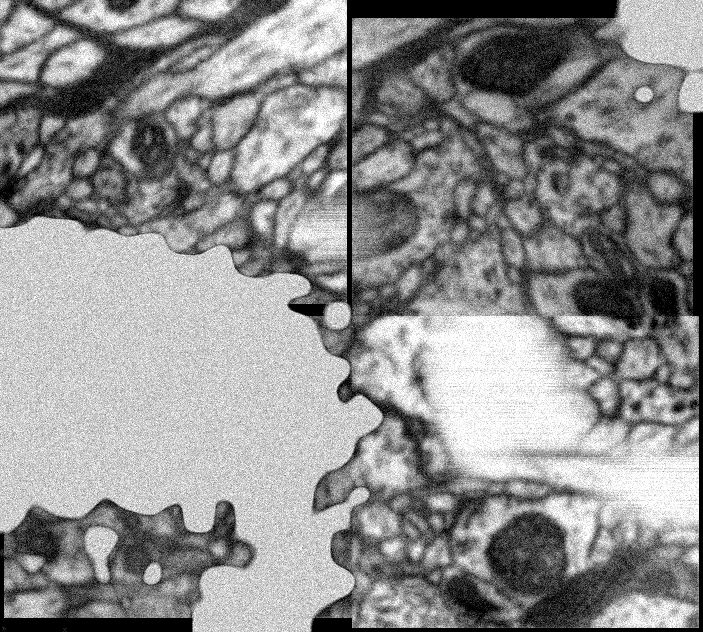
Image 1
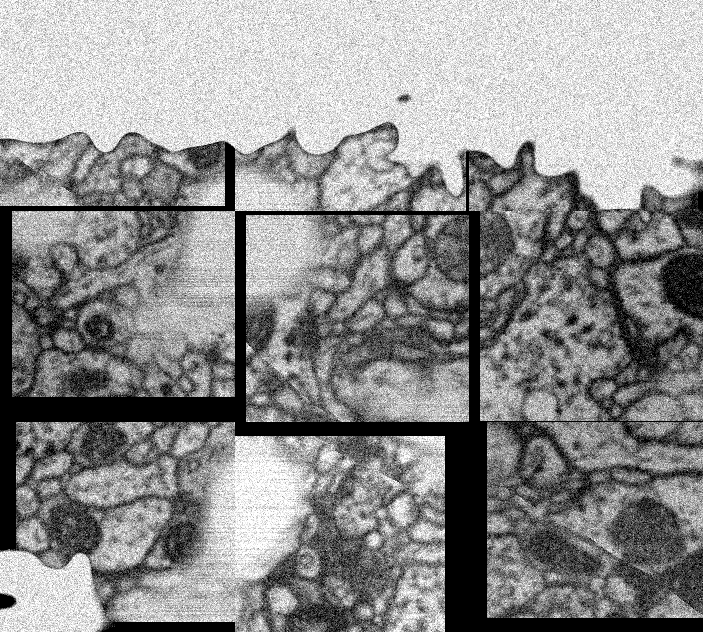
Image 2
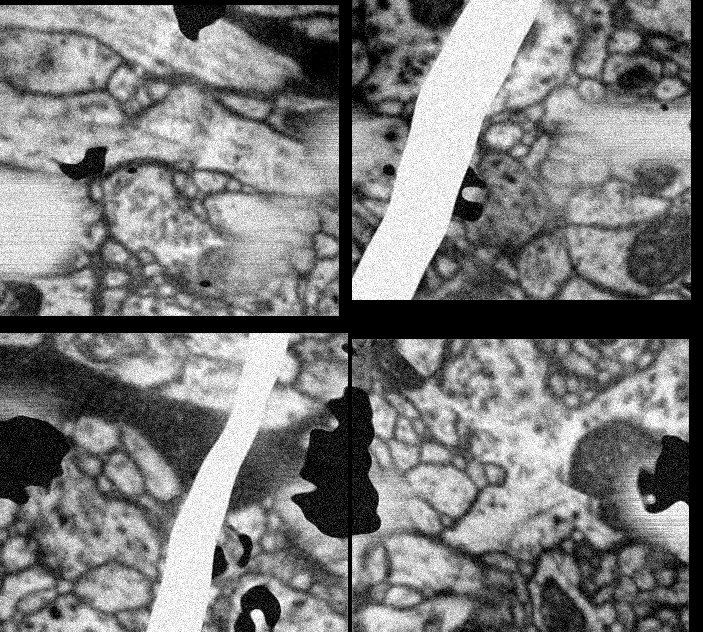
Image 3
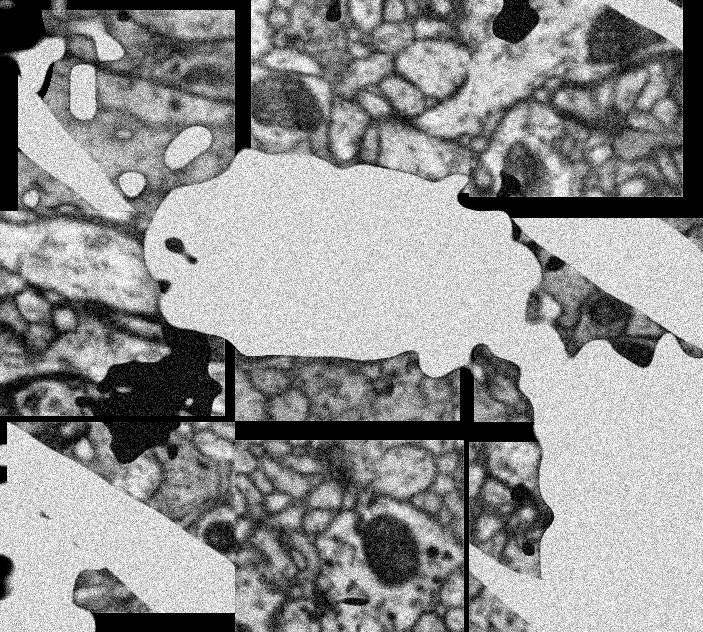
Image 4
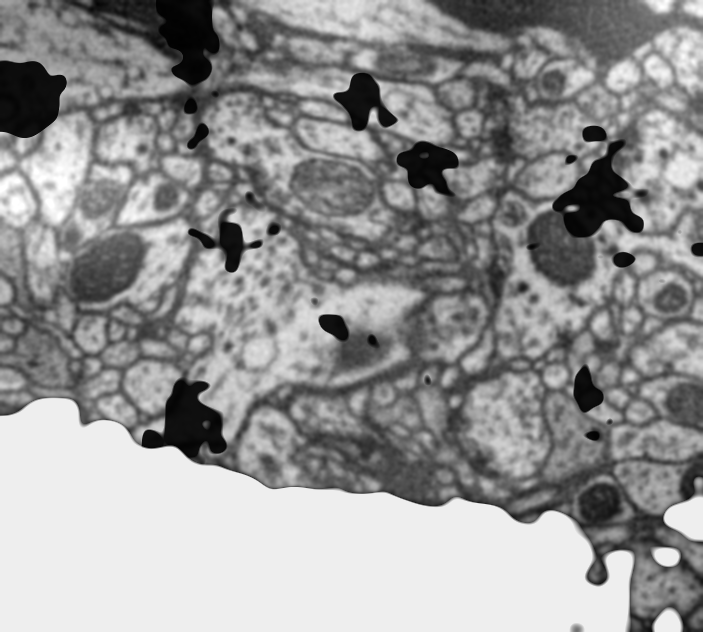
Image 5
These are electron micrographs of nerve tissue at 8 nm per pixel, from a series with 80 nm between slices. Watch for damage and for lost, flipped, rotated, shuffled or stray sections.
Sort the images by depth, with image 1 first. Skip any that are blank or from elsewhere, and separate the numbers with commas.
1, 2, 5, 4, 3

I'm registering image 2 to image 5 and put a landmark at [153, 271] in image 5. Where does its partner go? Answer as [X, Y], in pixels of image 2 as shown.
[649, 301]

